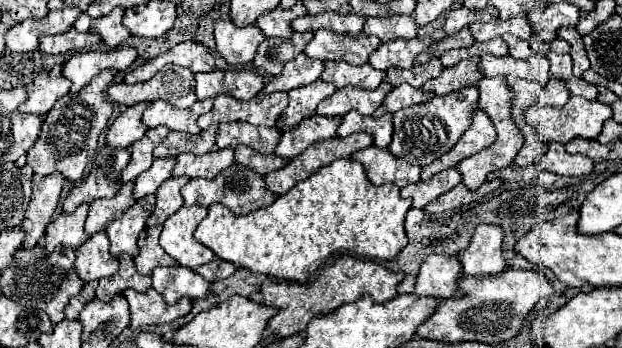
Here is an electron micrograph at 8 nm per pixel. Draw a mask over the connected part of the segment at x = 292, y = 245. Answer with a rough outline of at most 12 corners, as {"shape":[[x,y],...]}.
{"shape":[[359,162],[271,206],[211,204],[195,238],[235,266],[307,282],[339,250],[393,260],[411,200]]}

